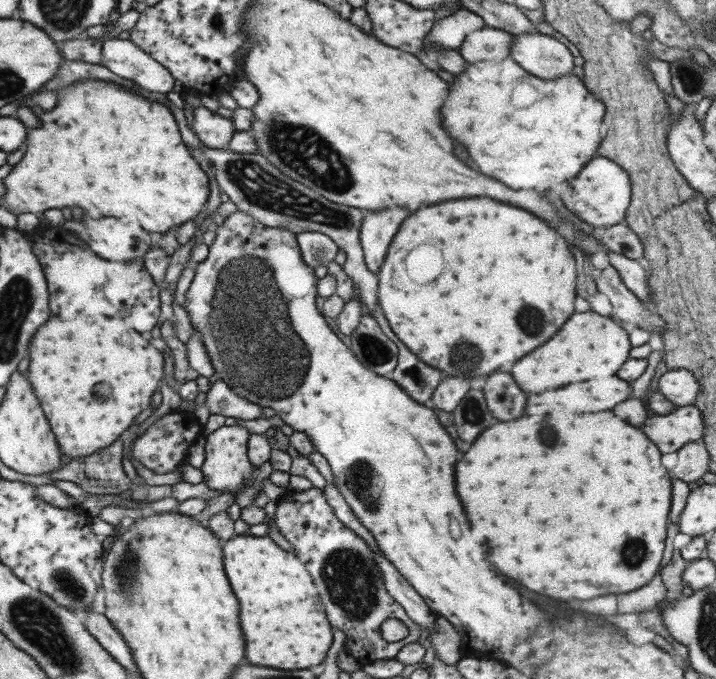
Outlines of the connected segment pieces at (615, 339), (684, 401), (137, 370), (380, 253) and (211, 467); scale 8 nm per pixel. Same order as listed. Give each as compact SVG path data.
M597 312L574 314L564 328L542 348L514 364L512 376L516 384L524 392L536 392L542 388L560 388L572 384L574 380L592 380L592 378L608 378L618 372L618 368L630 358L632 348L629 333L612 316L604 318Z
M672 369L660 377L659 392L676 406L690 406L698 398L700 383L692 371Z
M52 318L36 330L27 354L30 363L26 377L30 379L32 389L40 399L40 407L55 434L60 452L72 459L90 456L100 448L116 442L122 432L130 428L134 418L150 406L152 396L165 376L164 356L154 348L152 342L144 340L134 330L120 332L112 320L94 322L76 318L66 322L62 318Z
M396 208L396 210L384 210L384 212L366 210L363 214L360 243L368 271L375 274L381 270L390 244L400 224L408 218L408 212L404 208Z
M238 424L232 426L222 426L214 432L206 435L205 443L205 460L200 470L203 472L204 481L207 488L212 490L224 490L224 492L234 492L234 502L239 504L241 508L254 505L254 498L260 490L264 489L262 481L253 484L248 482L252 479L252 472L255 468L247 455L247 444L250 438L250 432Z

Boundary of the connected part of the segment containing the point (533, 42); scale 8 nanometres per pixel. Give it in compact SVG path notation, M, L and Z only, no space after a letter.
M512 34L510 56L530 74L554 80L574 70L574 55L558 39L538 34Z

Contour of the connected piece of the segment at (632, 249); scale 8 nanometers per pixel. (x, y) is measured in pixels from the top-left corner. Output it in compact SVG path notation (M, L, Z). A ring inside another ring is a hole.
M624 223L603 227L599 231L598 238L611 252L627 256L632 260L639 260L644 257L645 245L643 241L634 230Z

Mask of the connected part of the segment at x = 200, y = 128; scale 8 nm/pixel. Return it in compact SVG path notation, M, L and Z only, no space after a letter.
M204 106L194 108L193 131L208 148L228 149L236 132L232 119L222 117Z

